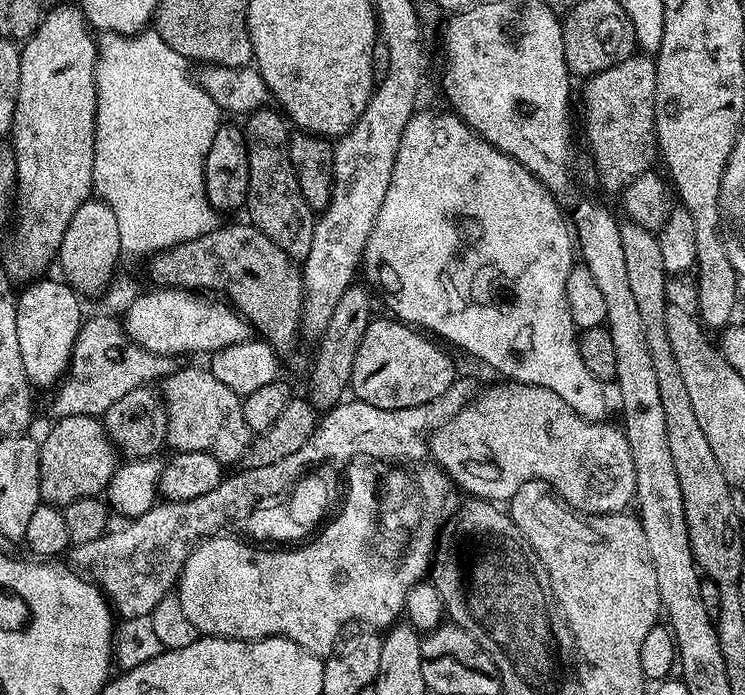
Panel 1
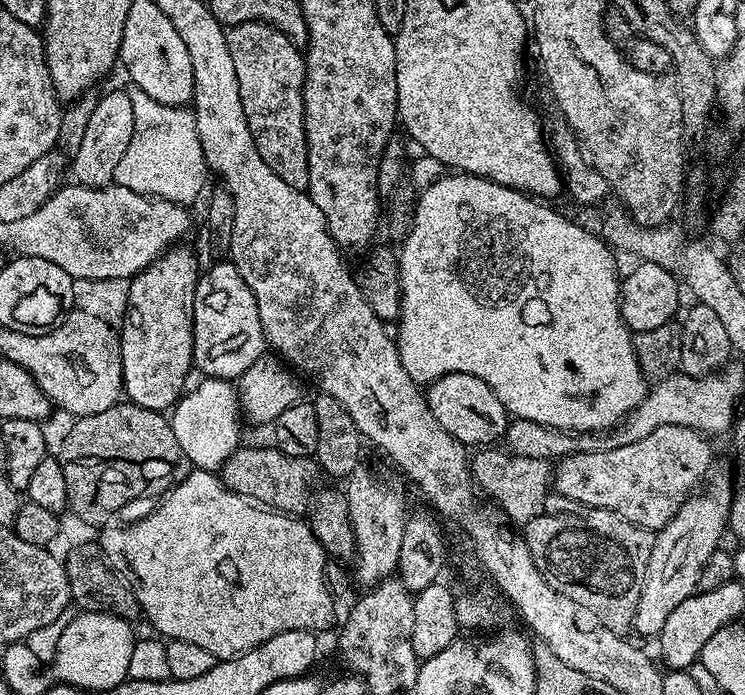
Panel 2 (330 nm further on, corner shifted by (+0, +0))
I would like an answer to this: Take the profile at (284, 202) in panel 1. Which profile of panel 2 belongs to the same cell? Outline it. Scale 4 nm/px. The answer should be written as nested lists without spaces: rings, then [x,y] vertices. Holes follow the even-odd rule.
[[[260,20],[231,25],[226,35],[230,58],[234,58],[234,74],[238,74],[238,94],[242,94],[246,126],[250,126],[262,162],[266,162],[282,182],[307,189],[310,166],[304,129],[305,53],[296,48],[286,34]]]

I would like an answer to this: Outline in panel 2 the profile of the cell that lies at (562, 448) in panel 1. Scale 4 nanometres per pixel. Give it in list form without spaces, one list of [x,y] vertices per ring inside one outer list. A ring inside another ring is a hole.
[[[658,426],[651,434],[646,434],[646,438],[630,442],[630,446],[597,452],[575,452],[564,457],[554,468],[554,492],[586,506],[610,510],[631,524],[659,530],[666,526],[666,522],[670,522],[670,518],[674,518],[674,514],[678,514],[689,496],[701,487],[702,481],[709,475],[712,448],[708,444],[711,444],[709,437],[686,426]]]

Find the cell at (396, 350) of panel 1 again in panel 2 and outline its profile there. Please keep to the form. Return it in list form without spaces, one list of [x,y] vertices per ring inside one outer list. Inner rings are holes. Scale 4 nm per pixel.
[[[446,374],[427,385],[426,395],[434,418],[438,418],[442,427],[465,446],[492,446],[497,443],[499,436],[501,439],[507,433],[510,423],[508,411],[502,402],[498,402],[498,394],[490,390],[488,383],[482,378],[474,378],[474,374]]]

